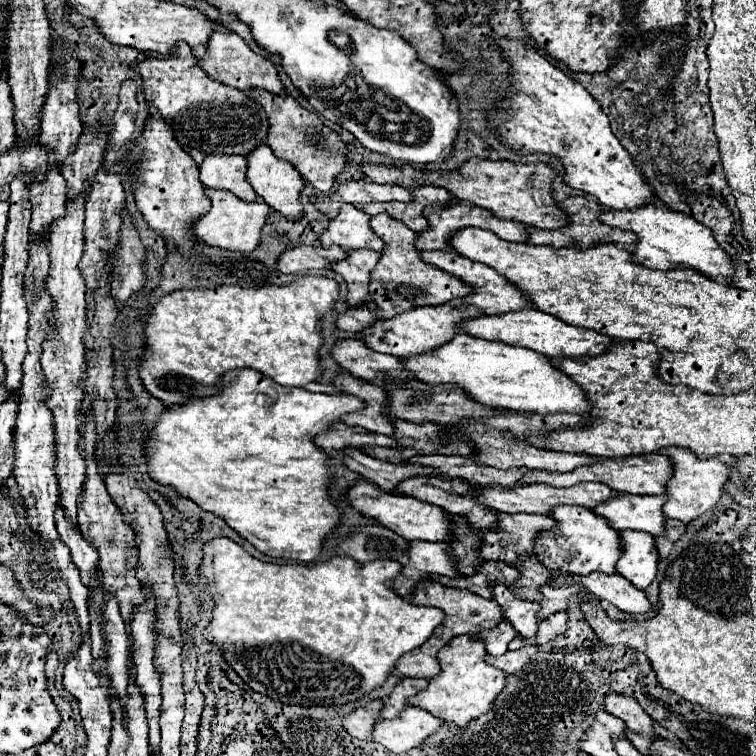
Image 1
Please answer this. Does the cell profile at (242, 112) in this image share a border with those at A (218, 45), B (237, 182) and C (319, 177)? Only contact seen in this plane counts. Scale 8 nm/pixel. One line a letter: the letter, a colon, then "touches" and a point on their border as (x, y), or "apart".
A: touches (219, 80)
B: touches (227, 155)
C: touches (264, 112)

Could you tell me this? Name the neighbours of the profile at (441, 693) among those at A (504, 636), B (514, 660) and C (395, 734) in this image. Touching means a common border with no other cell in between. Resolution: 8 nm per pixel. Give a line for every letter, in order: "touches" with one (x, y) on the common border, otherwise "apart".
A: touches (484, 642)
B: touches (495, 666)
C: touches (428, 710)

